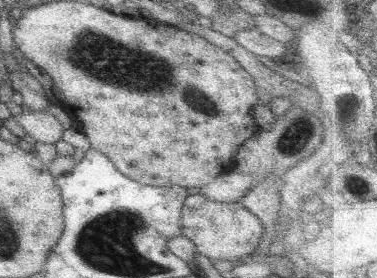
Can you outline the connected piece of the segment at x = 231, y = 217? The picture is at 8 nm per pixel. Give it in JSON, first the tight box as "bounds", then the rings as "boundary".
{"bounds":[180,194,264,261],"boundary":[[[201,194],[187,195],[180,207],[180,235],[187,237],[195,245],[195,251],[204,255],[210,261],[231,261],[248,257],[255,251],[259,239],[264,237],[264,227],[261,220],[247,211],[240,202],[218,202],[210,200]]]}

